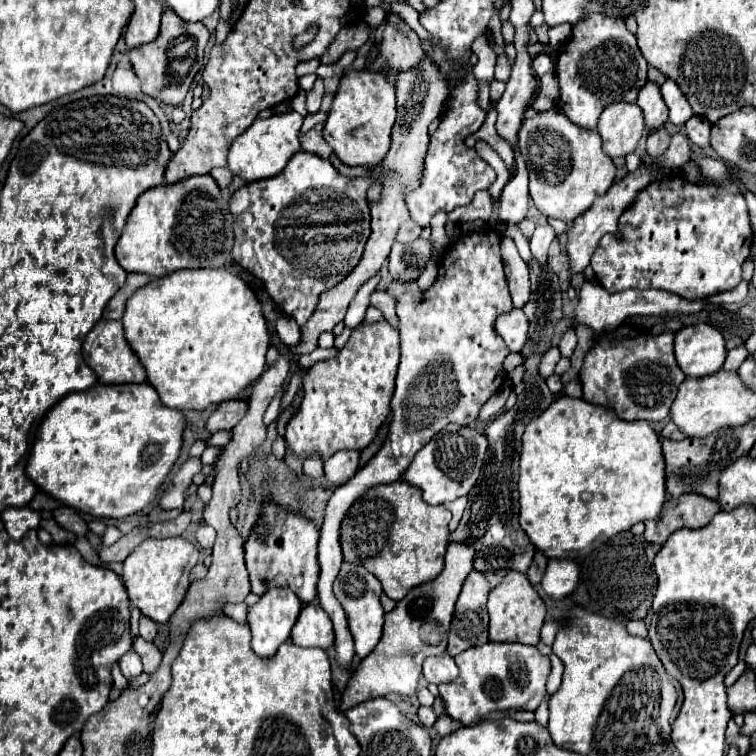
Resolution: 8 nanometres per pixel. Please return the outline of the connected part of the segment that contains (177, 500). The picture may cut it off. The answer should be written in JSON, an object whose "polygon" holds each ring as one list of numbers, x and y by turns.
{"polygon":[[188,458,188,462,172,476,170,484,166,486,166,492,160,498,160,508,172,510,172,508,182,508,186,502,186,488,192,484,192,476,198,474,202,468,200,458]]}

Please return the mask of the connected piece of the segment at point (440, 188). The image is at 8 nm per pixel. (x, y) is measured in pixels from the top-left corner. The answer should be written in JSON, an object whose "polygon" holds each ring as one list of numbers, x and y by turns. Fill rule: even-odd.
{"polygon":[[472,72,464,74,454,84,446,104,448,108,442,114,436,132,430,134,430,146,424,158,424,176,420,180,420,186,408,192,406,198,412,220,422,228,430,226,430,218,438,210,452,212,458,206,468,206,478,190,488,190,488,186,496,180,494,168,484,162,474,148,468,148,464,144,464,140,472,136,486,118,486,112,478,106,478,80]]}

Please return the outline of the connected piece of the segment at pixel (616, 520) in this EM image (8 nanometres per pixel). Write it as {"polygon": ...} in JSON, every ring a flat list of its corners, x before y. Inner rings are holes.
{"polygon":[[560,396,544,414,526,426,522,438,518,480,520,526,546,558,578,558,590,554,618,532,630,530,634,524,660,514,666,500,664,468,660,438,648,422,624,422,608,408]]}

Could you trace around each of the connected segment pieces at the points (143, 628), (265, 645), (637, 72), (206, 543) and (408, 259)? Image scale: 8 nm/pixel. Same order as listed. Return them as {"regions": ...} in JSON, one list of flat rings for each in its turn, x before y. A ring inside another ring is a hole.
{"regions":[[[146,616,140,618,140,636,144,640,148,640,148,642,152,642,154,636,156,636,156,624,150,618,146,618]],[[270,588,254,606,248,608,252,650,262,658,276,654,278,646,290,638,300,608,302,602,290,588]],[[602,12,584,14,572,28,572,36,558,56,556,76,560,80,558,106,576,122,576,126,594,130,600,112,614,102,636,102,640,88,646,84,646,60,636,46,636,36,626,28,620,16]],[[200,524,194,536,196,536,196,542,198,542,202,548,210,550,210,548,214,546,214,540,216,540,216,530,214,530,212,526,208,526,208,524]],[[414,240,414,244,394,244,390,252,390,274,400,282,414,282,430,260,430,240]]]}

